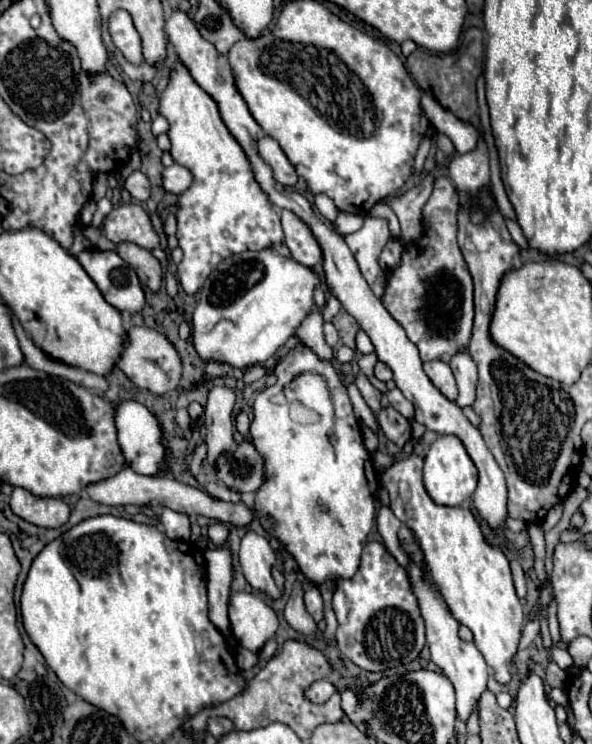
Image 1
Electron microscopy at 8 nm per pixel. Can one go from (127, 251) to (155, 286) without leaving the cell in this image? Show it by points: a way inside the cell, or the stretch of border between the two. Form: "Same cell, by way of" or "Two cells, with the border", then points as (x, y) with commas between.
Same cell, by way of (155, 281)

